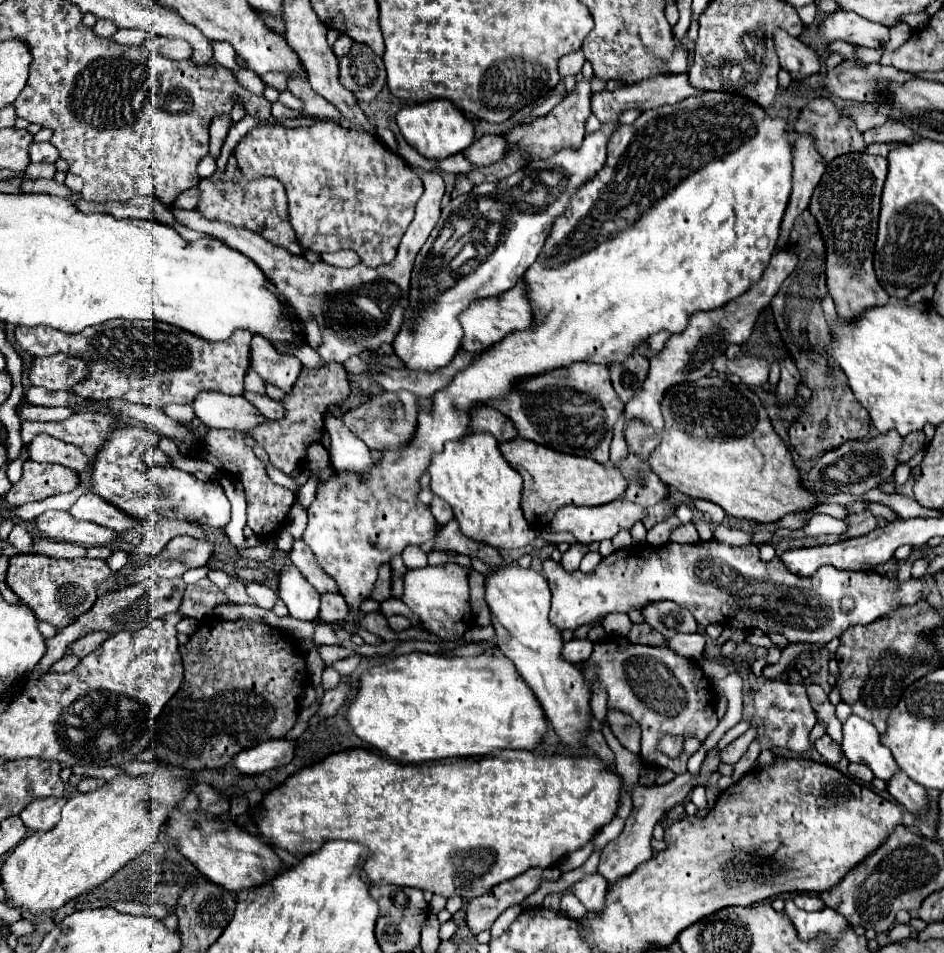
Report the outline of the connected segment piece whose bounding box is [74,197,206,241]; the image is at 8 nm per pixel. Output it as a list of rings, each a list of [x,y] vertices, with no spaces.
[[[132,197],[130,201],[110,201],[110,203],[88,203],[84,199],[78,199],[74,207],[78,207],[80,213],[108,213],[116,219],[156,219],[160,223],[172,225],[188,241],[206,237],[204,233],[196,233],[188,227],[182,227],[178,221],[174,221],[168,207],[160,205],[158,211],[158,203],[152,197]]]

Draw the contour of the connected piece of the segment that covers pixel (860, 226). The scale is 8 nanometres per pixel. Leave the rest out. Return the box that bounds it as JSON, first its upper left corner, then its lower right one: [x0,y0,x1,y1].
[810,153,888,323]

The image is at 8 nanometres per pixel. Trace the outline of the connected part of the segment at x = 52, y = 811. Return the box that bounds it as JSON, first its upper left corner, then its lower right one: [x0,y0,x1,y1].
[20,797,66,831]

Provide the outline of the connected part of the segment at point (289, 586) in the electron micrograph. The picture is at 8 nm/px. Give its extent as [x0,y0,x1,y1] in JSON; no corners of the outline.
[278,557,320,619]

